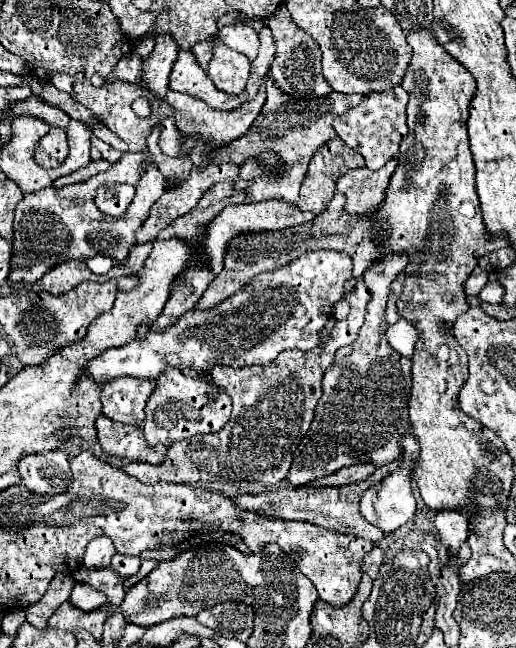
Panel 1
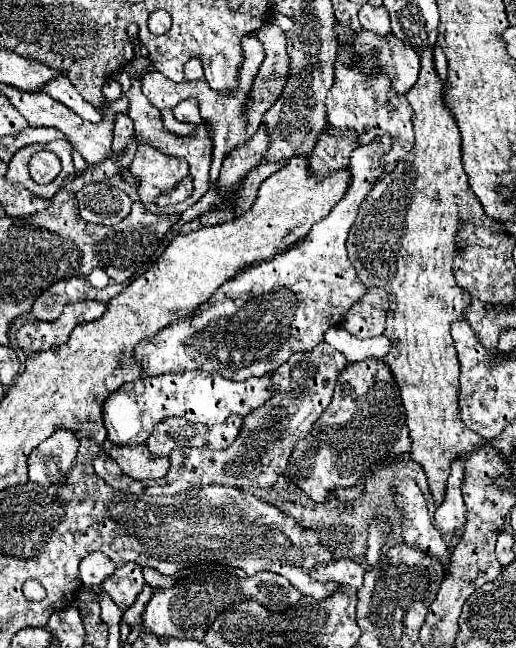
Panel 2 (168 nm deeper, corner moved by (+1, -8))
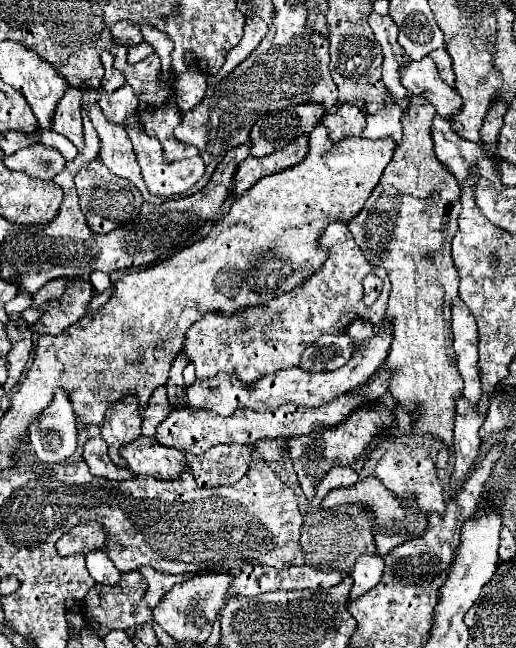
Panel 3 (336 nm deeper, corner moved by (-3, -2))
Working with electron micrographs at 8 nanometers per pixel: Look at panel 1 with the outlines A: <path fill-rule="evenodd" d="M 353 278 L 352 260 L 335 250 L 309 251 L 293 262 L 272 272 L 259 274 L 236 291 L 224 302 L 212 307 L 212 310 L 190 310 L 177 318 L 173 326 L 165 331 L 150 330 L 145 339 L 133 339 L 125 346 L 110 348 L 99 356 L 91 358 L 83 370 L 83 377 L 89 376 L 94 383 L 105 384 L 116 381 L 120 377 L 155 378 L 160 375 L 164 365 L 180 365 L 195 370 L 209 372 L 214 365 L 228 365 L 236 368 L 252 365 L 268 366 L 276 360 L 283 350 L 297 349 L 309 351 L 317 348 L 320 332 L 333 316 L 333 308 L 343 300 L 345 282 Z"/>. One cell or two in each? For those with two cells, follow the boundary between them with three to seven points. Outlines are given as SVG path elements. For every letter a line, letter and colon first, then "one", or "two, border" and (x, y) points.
A: one

